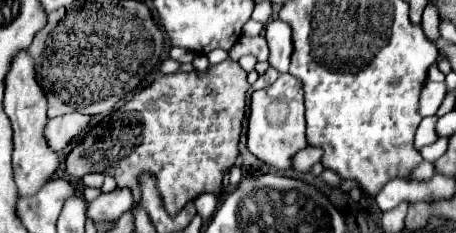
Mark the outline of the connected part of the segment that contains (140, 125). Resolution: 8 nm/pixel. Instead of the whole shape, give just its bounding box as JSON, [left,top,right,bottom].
[65,60,249,216]

